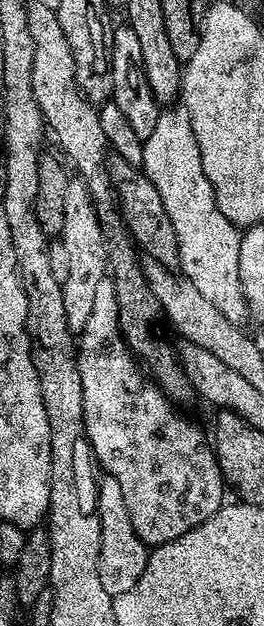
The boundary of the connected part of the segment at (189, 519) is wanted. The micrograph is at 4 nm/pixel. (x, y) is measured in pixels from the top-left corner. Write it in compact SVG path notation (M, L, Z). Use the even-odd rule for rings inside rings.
M104 277L97 285L93 313L89 321L85 321L85 329L77 335L77 354L83 420L87 439L91 443L91 454L106 474L117 477L121 493L125 496L125 505L129 509L129 521L133 521L133 529L137 529L137 537L141 537L141 541L148 545L168 543L213 517L213 513L217 513L217 509L225 503L225 484L214 446L208 436L207 439L203 436L197 424L190 423L185 416L174 411L176 408L172 400L144 374L135 356L127 348L127 342L119 331L115 282L109 277Z

